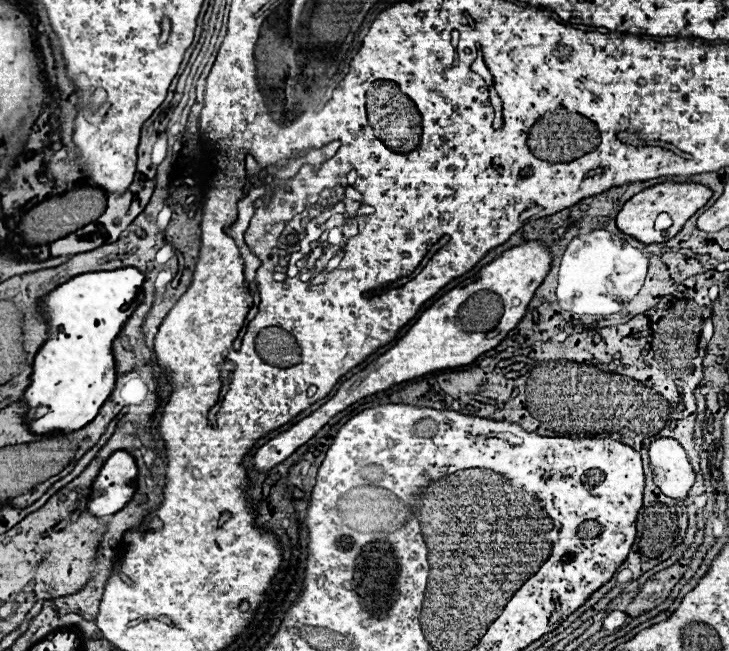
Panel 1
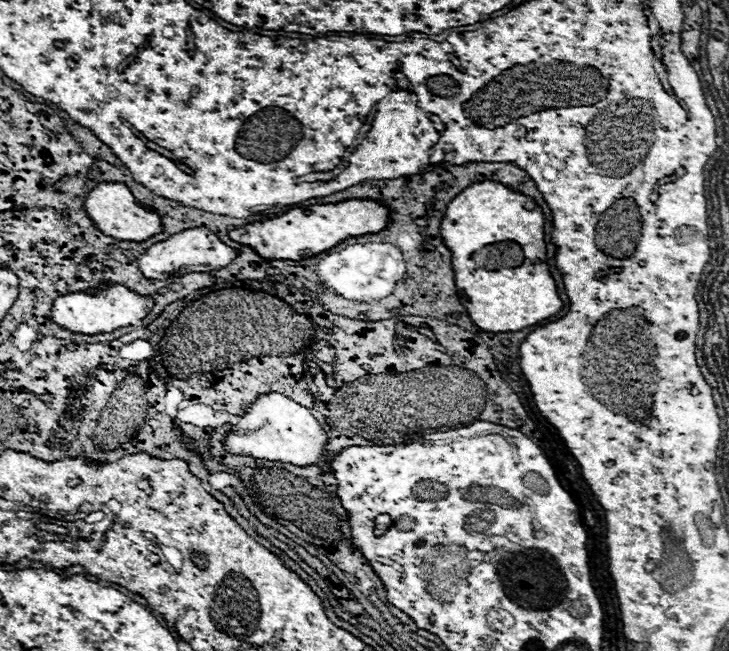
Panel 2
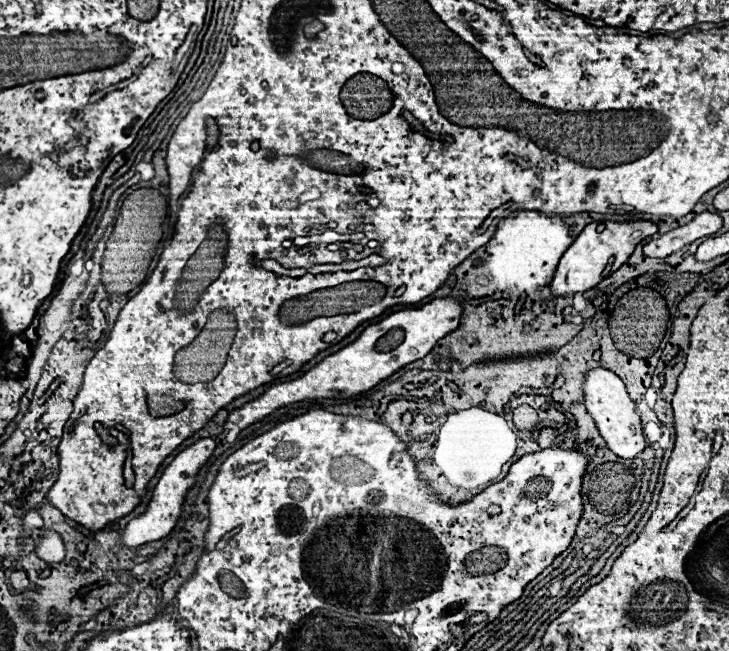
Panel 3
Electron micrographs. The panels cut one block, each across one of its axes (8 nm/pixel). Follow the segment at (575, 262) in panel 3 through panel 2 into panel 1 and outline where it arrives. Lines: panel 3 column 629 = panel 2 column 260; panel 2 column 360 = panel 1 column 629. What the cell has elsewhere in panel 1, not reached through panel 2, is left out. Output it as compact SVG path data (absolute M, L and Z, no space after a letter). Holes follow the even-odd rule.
M664 182L664 184L656 184L652 188L646 188L642 192L638 192L636 196L632 196L622 212L618 214L616 222L618 222L618 228L628 234L628 236L634 236L636 240L644 242L644 244L658 244L658 242L664 242L664 240L670 240L672 236L676 236L680 232L680 228L684 226L684 222L694 216L712 196L712 190L704 184L674 184L674 182ZM662 212L668 212L674 220L674 224L668 228L666 236L662 232L656 232L654 230L654 220L658 214Z

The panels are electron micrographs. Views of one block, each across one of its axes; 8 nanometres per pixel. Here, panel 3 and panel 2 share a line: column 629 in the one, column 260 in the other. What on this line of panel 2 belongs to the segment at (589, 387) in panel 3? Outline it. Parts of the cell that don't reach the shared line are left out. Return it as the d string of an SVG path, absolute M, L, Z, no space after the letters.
M270 392L258 396L252 406L246 408L242 416L238 416L238 424L232 426L230 434L224 440L224 450L238 456L252 456L262 460L278 460L290 462L296 466L306 466L314 462L324 462L332 454L324 452L322 444L326 442L326 434L322 432L316 418L304 406L294 400L280 396L278 392Z

